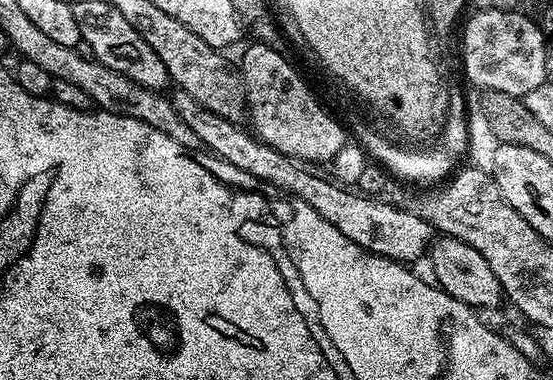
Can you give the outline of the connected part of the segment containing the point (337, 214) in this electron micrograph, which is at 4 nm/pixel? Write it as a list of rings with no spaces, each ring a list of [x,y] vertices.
[[[182,91],[176,92],[171,97],[173,107],[177,115],[185,122],[185,127],[197,135],[200,146],[210,151],[214,156],[219,157],[225,163],[233,163],[233,167],[241,167],[249,175],[253,175],[264,185],[304,201],[317,213],[325,223],[333,223],[345,239],[353,239],[357,247],[361,247],[370,253],[377,253],[382,257],[388,257],[394,261],[404,263],[415,263],[419,256],[428,252],[433,240],[433,230],[425,219],[417,219],[409,211],[392,205],[390,200],[378,201],[375,197],[362,197],[359,193],[346,193],[342,184],[323,177],[314,177],[310,168],[304,167],[300,162],[286,157],[281,151],[266,145],[264,141],[252,135],[242,124],[221,119],[209,107],[201,107],[193,95]]]

